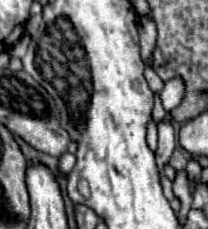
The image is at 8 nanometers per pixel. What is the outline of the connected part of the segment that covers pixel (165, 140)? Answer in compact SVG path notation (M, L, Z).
M167 118L161 120L157 124L157 128L159 128L159 148L157 148L155 156L157 156L159 170L163 170L163 166L169 162L169 156L175 150L175 132L173 132L173 124Z

